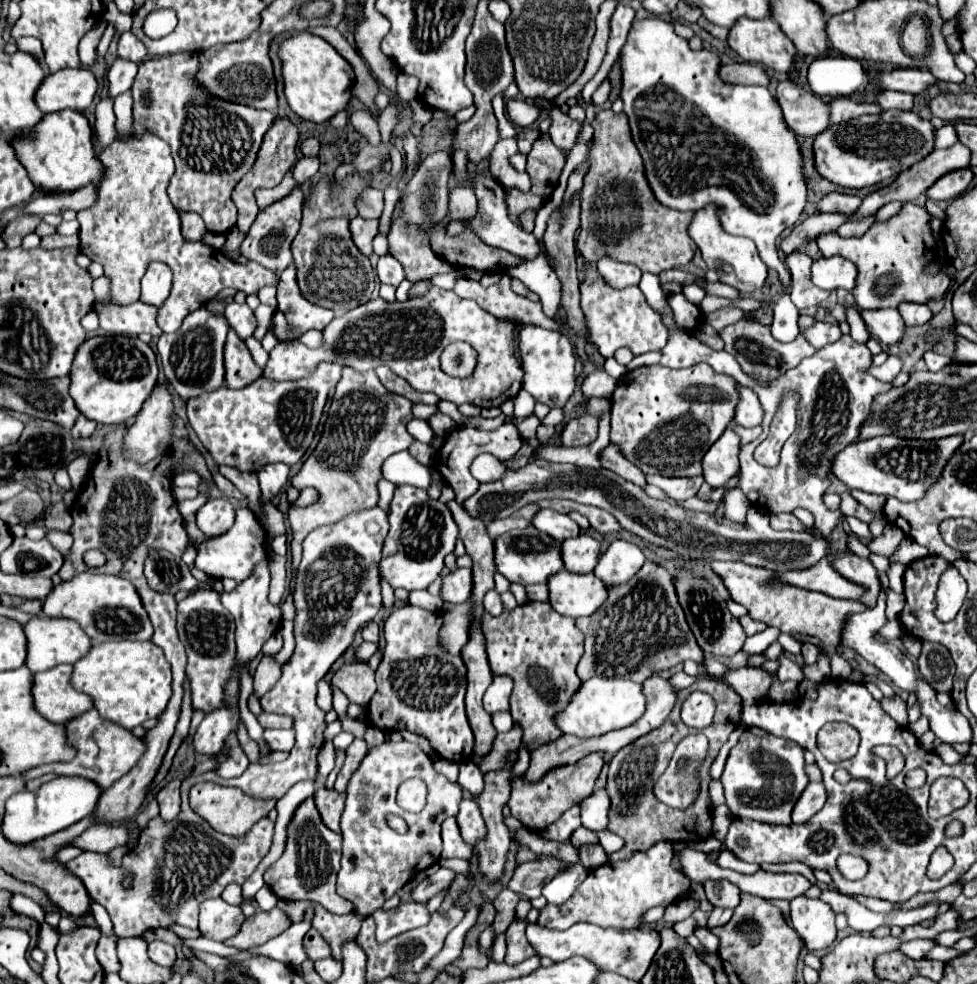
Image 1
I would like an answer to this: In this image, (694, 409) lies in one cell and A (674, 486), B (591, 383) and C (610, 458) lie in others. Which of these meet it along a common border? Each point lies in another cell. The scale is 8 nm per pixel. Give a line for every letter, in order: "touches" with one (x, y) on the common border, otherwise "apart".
A: touches (673, 476)
B: touches (614, 389)
C: touches (627, 458)

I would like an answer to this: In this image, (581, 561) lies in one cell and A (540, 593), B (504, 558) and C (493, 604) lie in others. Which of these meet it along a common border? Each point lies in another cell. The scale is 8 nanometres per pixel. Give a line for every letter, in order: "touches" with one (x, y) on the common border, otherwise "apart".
A: apart
B: touches (560, 556)
C: apart

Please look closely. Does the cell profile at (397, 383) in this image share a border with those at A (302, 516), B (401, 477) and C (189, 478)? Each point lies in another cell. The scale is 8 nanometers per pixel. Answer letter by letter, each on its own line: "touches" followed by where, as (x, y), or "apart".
A: touches (392, 391)
B: apart
C: apart

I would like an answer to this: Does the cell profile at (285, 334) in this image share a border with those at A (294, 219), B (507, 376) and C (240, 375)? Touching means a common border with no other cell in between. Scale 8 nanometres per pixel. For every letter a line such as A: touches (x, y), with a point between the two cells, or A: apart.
A: touches (285, 268)
B: touches (288, 341)
C: apart

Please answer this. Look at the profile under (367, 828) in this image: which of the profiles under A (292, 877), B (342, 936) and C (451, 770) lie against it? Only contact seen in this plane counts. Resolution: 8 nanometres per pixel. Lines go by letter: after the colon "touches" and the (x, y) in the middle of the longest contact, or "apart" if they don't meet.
A: touches (337, 874)
B: touches (358, 913)
C: touches (441, 773)

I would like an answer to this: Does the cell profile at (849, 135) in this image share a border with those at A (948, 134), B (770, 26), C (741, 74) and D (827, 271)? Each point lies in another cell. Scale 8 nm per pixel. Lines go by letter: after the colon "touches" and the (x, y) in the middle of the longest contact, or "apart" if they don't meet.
A: touches (933, 139)
B: apart
C: apart
D: apart

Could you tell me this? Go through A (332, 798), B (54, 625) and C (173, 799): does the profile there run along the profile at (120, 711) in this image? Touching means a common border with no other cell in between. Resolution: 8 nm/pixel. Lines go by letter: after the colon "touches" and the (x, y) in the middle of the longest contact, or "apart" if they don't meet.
A: apart
B: touches (83, 656)
C: apart

